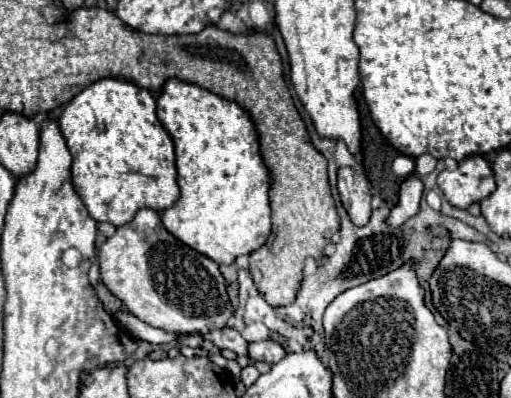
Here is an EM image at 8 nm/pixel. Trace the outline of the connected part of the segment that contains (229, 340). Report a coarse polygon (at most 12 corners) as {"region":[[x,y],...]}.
{"region":[[215,330],[203,336],[217,348],[247,356],[247,342],[233,330]]}

